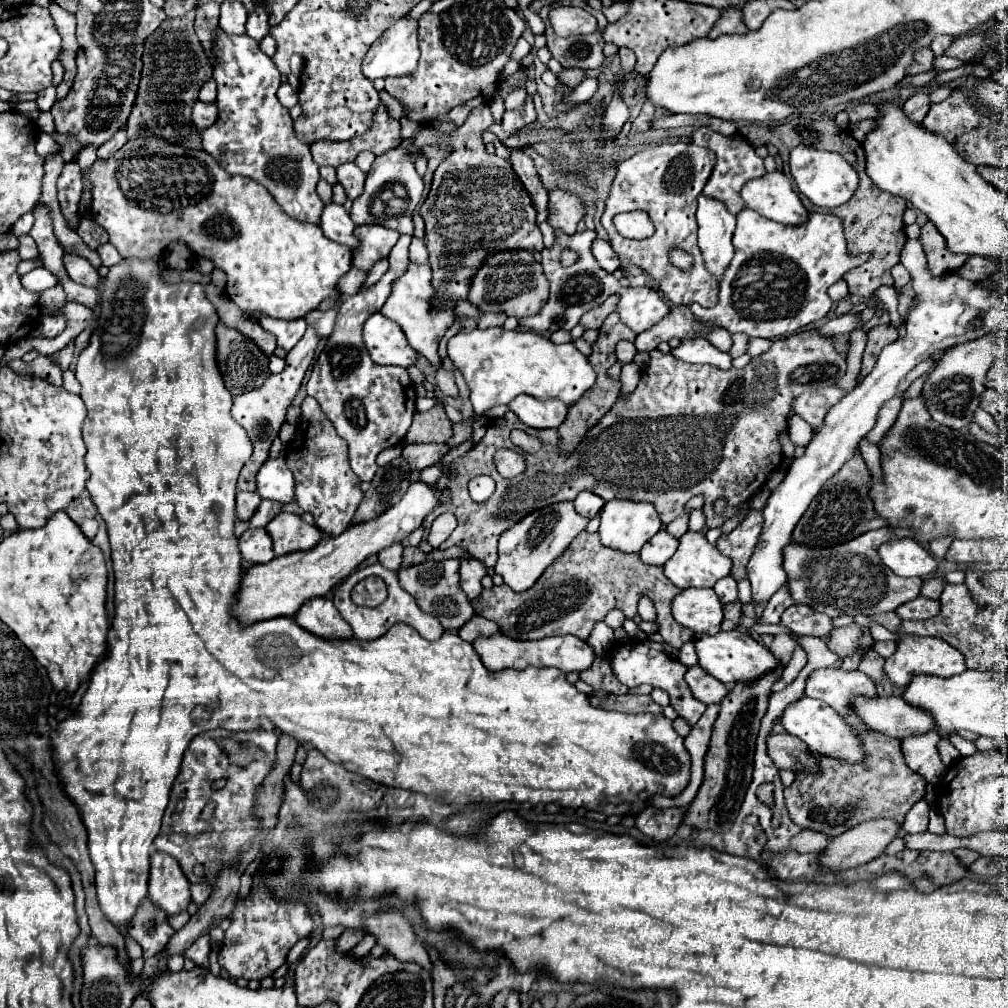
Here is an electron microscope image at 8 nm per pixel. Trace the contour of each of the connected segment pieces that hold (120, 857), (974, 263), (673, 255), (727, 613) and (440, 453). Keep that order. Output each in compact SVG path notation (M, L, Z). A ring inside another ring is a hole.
M124 258L120 260L116 266L110 268L108 276L100 280L98 284L98 306L100 306L100 316L98 322L94 324L94 330L92 330L92 336L90 336L90 342L88 346L78 354L78 362L76 362L76 378L78 382L82 384L82 392L80 392L80 398L84 400L86 408L88 408L88 416L84 420L84 442L86 442L86 468L90 470L90 480L88 480L88 492L92 496L92 502L96 502L96 510L100 512L102 520L106 522L106 528L108 528L108 538L110 538L110 548L112 548L112 562L114 562L114 576L116 576L116 584L114 584L114 590L116 590L116 616L114 616L114 622L112 622L112 628L108 632L108 654L106 658L96 666L96 670L92 672L92 678L90 678L90 686L82 698L82 704L78 706L76 710L76 718L66 718L58 724L56 728L56 738L52 740L52 748L58 756L58 772L60 772L60 780L62 780L62 788L64 788L64 794L78 806L80 814L82 814L82 822L88 830L88 848L90 848L90 858L92 858L92 864L96 866L96 890L98 890L98 902L100 902L100 908L102 912L106 914L106 918L124 928L140 900L148 894L148 872L150 872L150 846L154 842L154 838L158 836L160 832L160 822L162 822L162 816L164 816L164 810L166 810L166 804L168 804L168 794L170 794L170 788L172 788L172 782L180 770L180 762L182 762L182 754L184 750L188 748L190 740L200 734L200 732L206 732L206 730L214 730L214 728L224 728L224 730L254 730L254 728L260 728L260 720L262 716L268 718L276 728L280 728L284 734L290 734L294 736L296 740L308 740L312 742L328 760L332 762L340 762L346 770L354 772L354 774L360 774L372 782L378 782L378 784L384 784L384 786L390 786L390 788L404 788L404 790L414 790L418 794L426 794L426 796L432 796L434 800L442 802L442 804L450 804L454 806L456 810L464 810L468 804L480 804L480 806L494 806L498 802L530 802L532 806L536 804L558 804L562 808L586 808L586 810L596 810L596 812L602 812L606 816L612 815L637 815L644 808L650 806L650 798L654 794L662 794L662 796L668 796L668 798L674 798L678 796L690 782L690 758L688 758L688 750L684 748L684 738L676 734L676 730L672 728L672 722L662 716L662 714L622 714L622 712L614 712L614 710L600 710L600 708L594 708L590 706L588 702L588 696L586 694L580 694L568 680L566 680L566 674L560 672L558 668L534 668L534 666L528 666L526 670L502 670L502 672L490 672L484 668L484 664L480 662L476 650L472 648L472 644L468 644L466 640L458 638L458 634L450 634L446 632L438 642L430 642L426 638L422 638L414 628L406 626L406 624L396 624L392 626L384 636L380 636L378 640L370 640L370 642L362 642L362 640L356 640L356 638L350 638L350 640L324 640L324 638L318 638L310 632L306 632L304 628L300 628L296 624L294 618L274 618L274 620L264 620L264 622L256 622L248 628L242 628L232 616L230 616L230 606L234 602L234 596L240 588L240 578L242 578L242 556L240 556L240 550L238 550L238 540L234 536L234 522L236 522L236 480L238 480L238 474L244 466L244 462L250 458L252 454L252 442L248 440L246 436L246 430L230 416L230 408L232 408L232 396L228 394L226 386L224 386L224 380L222 380L222 374L218 370L218 362L214 358L214 346L216 346L216 324L218 324L218 314L214 310L214 306L210 304L210 300L204 296L204 286L202 284L194 284L194 282L180 282L180 284L168 284L160 278L160 272L164 268L164 260L162 258Z
M972 256L960 270L956 270L954 274L958 274L960 278L966 278L970 282L980 282L986 280L990 274L994 274L996 270L988 268L988 260L980 258L980 256Z
M672 248L670 250L670 260L674 266L682 268L682 270L690 270L690 254L682 252L680 248Z
M734 602L734 604L728 604L724 606L724 620L722 620L722 630L734 630L740 622L740 614L742 614L742 604Z
M408 444L404 446L402 456L410 462L410 470L424 470L438 464L448 454L448 444Z

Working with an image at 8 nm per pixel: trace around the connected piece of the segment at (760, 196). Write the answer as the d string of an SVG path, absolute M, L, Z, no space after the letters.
M778 170L746 182L740 194L748 208L756 210L768 220L786 226L800 226L808 218L808 210L796 192L792 192L790 180Z

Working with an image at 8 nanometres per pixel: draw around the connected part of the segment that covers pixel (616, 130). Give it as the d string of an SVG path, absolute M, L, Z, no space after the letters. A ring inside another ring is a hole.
M618 88L612 94L612 102L608 104L604 118L602 118L602 126L608 132L608 138L618 138L624 122L630 118L630 110L626 104L622 104L622 94L618 92Z

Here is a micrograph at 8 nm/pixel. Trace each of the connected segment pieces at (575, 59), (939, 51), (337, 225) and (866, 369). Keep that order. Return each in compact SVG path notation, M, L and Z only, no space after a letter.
M544 6L540 10L540 18L546 24L546 38L548 38L548 50L550 54L562 64L562 68L598 68L604 62L604 40L602 40L602 30L606 28L606 16L598 10L592 14L598 18L598 28L594 34L588 36L570 36L570 38L560 38L554 34L550 22L548 22L548 12L552 6Z
M938 36L938 38L934 38L934 42L932 42L932 52L936 54L936 56L942 56L944 54L944 50L952 44L952 40L954 40L954 36Z
M326 204L322 218L320 218L320 228L326 238L348 246L350 250L358 250L358 238L354 236L354 222L350 214L344 210L340 204Z
M888 324L888 326L874 326L868 332L868 344L862 356L862 372L860 376L866 378L866 374L870 374L870 370L874 368L874 362L878 360L878 354L882 352L882 346L888 346L890 342L898 340L898 330Z

